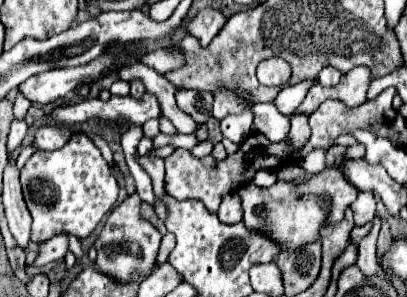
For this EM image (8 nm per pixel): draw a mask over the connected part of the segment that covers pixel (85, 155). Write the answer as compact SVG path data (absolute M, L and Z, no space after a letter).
M73 132L69 144L59 150L37 150L21 170L21 186L27 208L33 216L33 242L43 242L55 234L75 234L87 238L99 220L117 202L119 184L111 166L101 156L93 140L83 132Z

